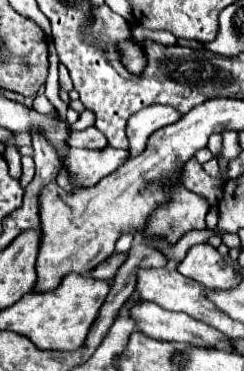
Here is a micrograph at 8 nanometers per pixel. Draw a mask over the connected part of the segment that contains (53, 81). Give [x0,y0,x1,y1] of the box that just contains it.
[45,42,68,119]

